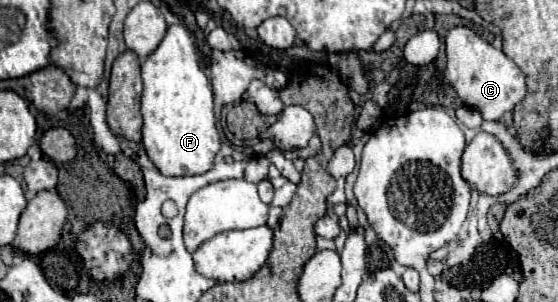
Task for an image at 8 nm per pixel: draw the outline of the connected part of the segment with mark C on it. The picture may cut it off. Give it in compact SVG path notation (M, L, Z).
M454 27L446 35L446 71L444 81L450 83L466 107L476 109L482 119L500 119L506 111L512 111L526 93L524 73L502 51L494 49L488 41L478 37L468 27Z

